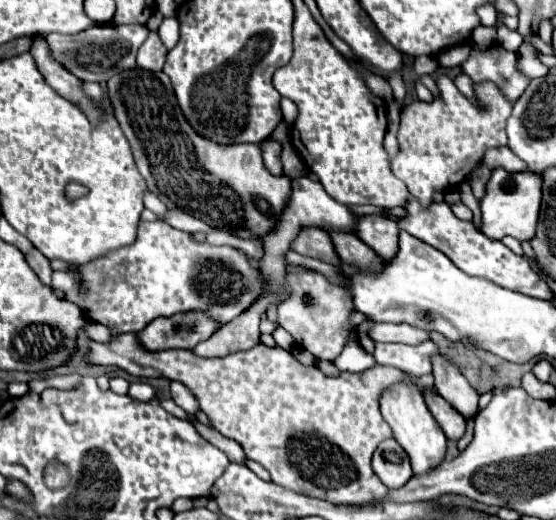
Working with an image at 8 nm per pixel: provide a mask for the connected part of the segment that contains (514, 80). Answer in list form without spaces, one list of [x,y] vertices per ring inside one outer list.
[[[497,41],[483,51],[471,49],[469,59],[461,65],[461,71],[469,75],[473,83],[495,83],[503,97],[511,103],[515,103],[531,83],[531,79],[519,71],[517,55],[503,49]]]

